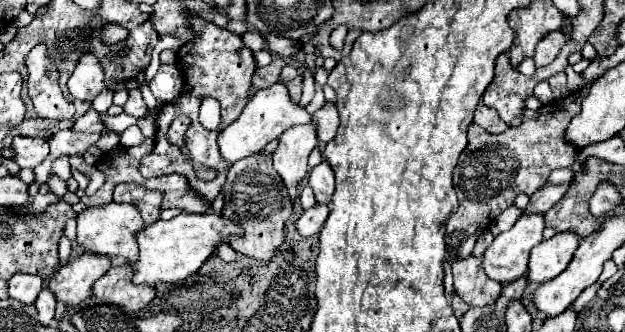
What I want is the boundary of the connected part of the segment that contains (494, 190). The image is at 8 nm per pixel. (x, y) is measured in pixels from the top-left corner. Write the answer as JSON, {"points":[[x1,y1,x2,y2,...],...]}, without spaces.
{"points":[[587,86,557,102,545,104,537,112,523,110,521,124,511,126,507,128,507,132,497,136,485,132,479,124,469,126,469,144,461,152,453,172,453,186,459,198,459,210,447,220,447,244,451,242,453,232,473,236,481,230,487,230,521,192,529,196,537,192,547,182,551,170,571,166,575,174,581,172,581,164,575,162,577,148,571,148,571,144,563,140,563,128,567,128,569,120,579,112,583,96,587,96]]}

